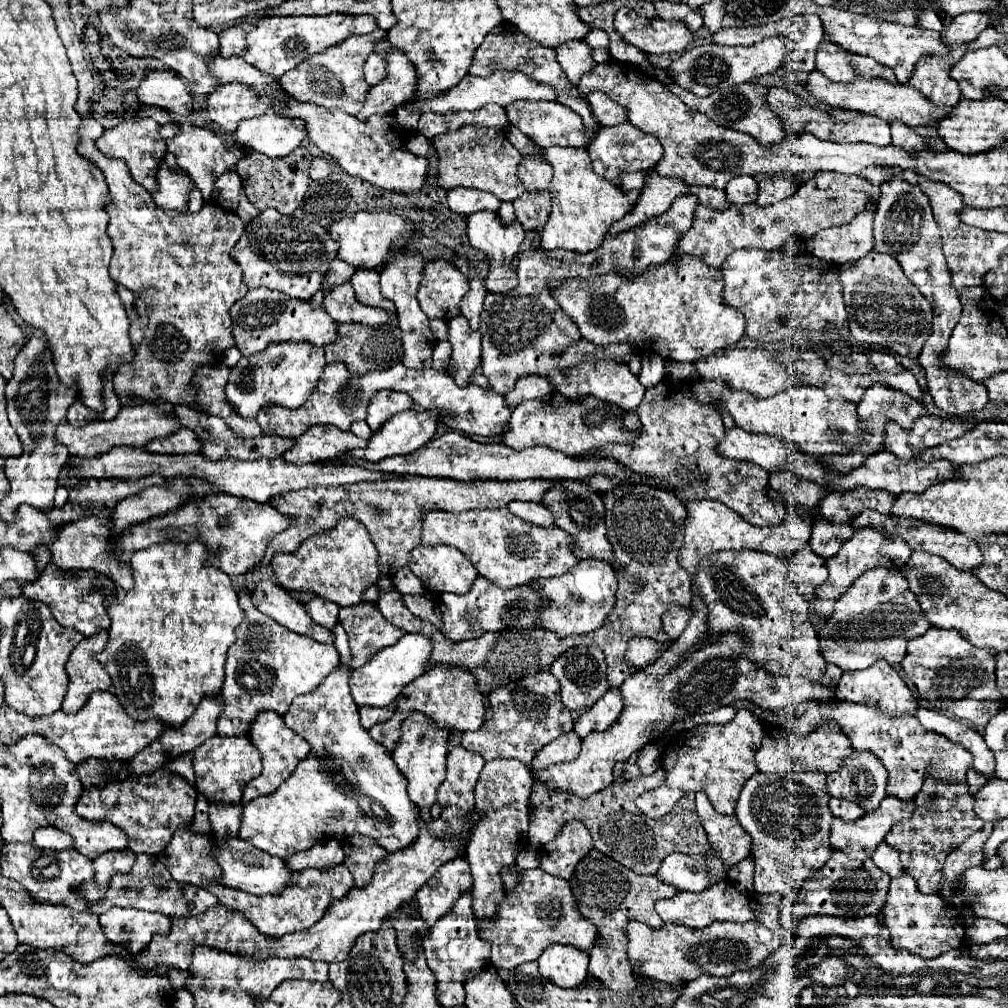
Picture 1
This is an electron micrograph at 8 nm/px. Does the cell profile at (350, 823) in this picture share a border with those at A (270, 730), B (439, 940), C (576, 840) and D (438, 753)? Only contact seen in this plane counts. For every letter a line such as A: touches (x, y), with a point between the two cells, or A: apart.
A: touches (295, 768)
B: apart
C: apart
D: touches (406, 785)

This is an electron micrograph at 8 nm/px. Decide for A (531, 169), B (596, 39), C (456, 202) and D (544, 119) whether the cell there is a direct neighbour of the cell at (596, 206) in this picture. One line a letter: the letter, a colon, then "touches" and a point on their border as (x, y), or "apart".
A: touches (552, 170)
B: apart
C: apart
D: touches (565, 146)

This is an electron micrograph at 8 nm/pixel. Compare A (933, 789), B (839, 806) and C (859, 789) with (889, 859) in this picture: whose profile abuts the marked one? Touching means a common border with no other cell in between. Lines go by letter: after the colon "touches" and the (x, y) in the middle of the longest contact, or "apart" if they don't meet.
A: touches (897, 853)
B: apart
C: apart

